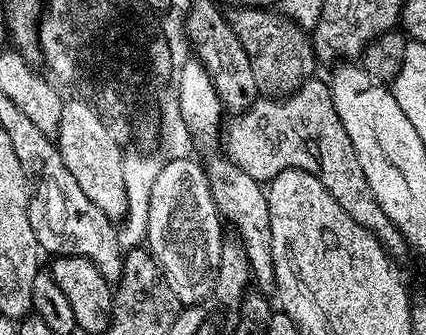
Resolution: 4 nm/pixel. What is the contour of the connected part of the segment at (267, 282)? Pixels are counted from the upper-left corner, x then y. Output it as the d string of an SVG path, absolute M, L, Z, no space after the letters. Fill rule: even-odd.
M226 157L207 160L206 170L210 193L216 202L216 209L225 220L236 226L240 243L246 249L246 257L252 266L252 279L264 293L271 292L276 285L274 277L274 257L272 256L272 238L270 237L270 209L265 188L250 173L242 173Z

